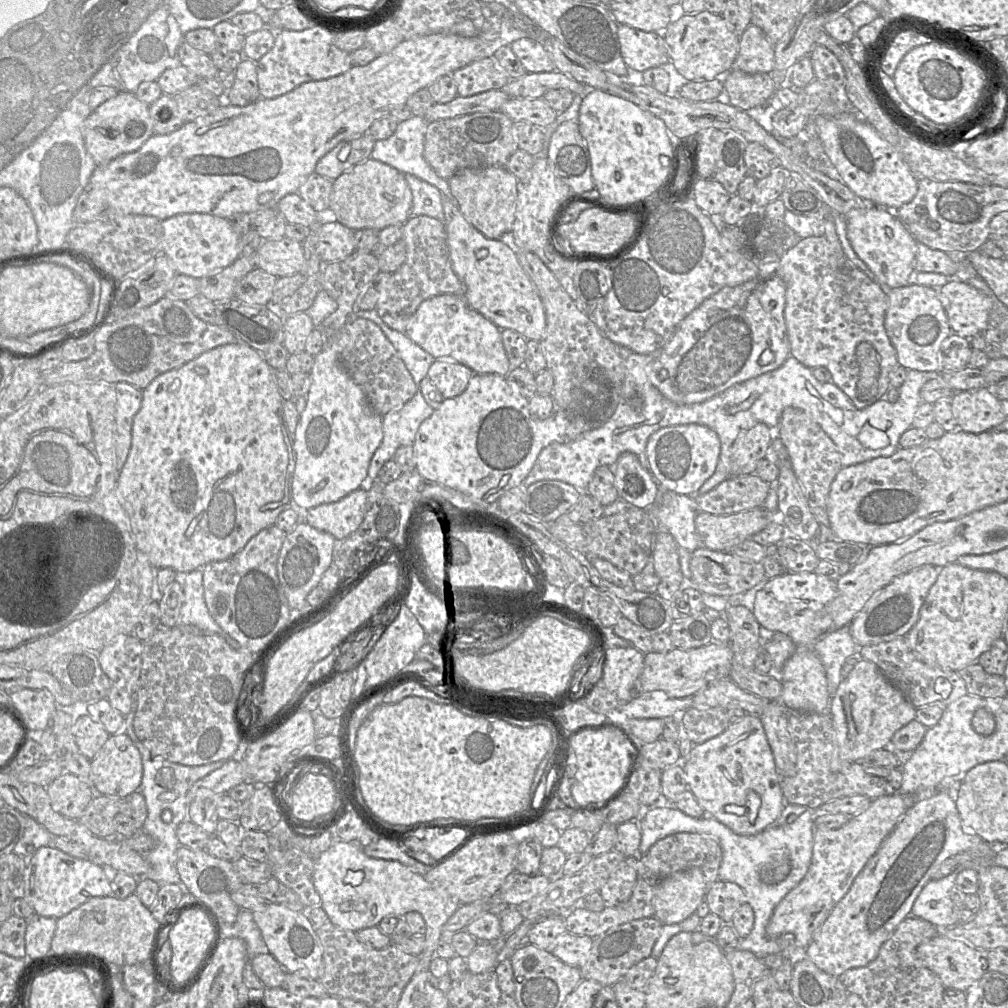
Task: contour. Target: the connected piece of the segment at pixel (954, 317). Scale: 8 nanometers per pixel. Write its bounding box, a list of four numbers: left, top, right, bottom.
[936,281,993,339]

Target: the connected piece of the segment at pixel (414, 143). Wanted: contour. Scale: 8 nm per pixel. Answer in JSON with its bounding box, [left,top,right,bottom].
[370,115,456,205]

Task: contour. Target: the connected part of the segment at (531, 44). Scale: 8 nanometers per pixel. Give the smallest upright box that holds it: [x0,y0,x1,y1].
[509,37,556,73]

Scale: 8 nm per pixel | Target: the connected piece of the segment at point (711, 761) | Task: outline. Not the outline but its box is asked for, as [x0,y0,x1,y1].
[681,713,786,835]

